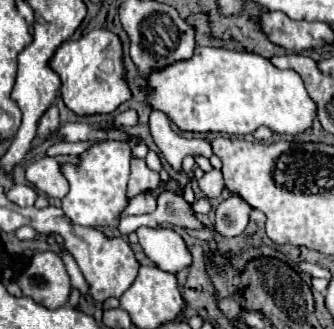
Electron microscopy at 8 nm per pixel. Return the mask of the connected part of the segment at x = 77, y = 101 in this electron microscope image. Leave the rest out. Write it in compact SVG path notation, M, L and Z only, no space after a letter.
M92 30L78 40L64 42L50 66L58 72L62 80L64 104L76 114L108 114L114 112L122 102L130 100L130 88L126 84L126 68L120 38L110 30Z

